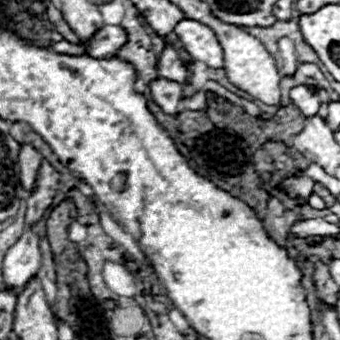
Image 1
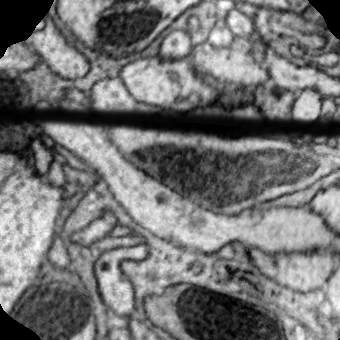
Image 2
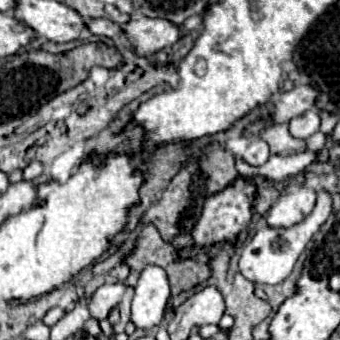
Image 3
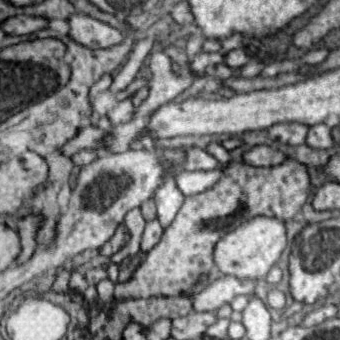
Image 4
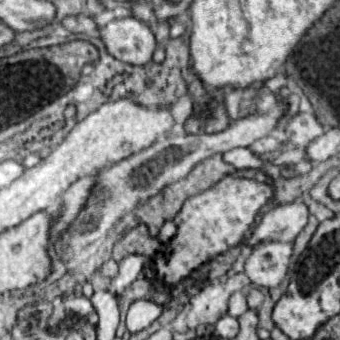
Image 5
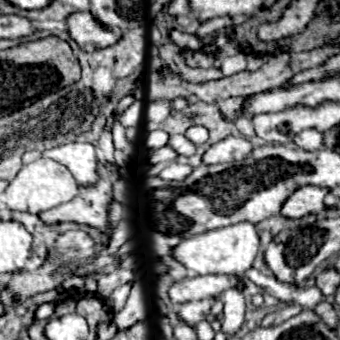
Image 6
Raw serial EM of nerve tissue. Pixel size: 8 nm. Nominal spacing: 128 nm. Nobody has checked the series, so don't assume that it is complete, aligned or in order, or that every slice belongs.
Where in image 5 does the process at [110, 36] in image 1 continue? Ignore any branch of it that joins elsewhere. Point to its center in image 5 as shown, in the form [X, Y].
[304, 128]

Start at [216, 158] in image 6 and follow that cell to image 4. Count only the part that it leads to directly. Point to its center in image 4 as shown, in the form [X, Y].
[262, 155]

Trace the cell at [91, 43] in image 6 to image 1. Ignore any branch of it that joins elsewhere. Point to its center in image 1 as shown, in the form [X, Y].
[30, 163]

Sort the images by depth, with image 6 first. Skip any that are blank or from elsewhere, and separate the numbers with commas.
6, 4, 2, 5, 3, 1

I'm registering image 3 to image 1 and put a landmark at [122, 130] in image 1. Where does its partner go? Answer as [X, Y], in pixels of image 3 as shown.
[210, 122]

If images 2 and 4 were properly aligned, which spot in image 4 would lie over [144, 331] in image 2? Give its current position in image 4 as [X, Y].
[60, 27]

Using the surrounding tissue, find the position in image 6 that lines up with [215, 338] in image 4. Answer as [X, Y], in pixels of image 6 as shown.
[193, 337]

